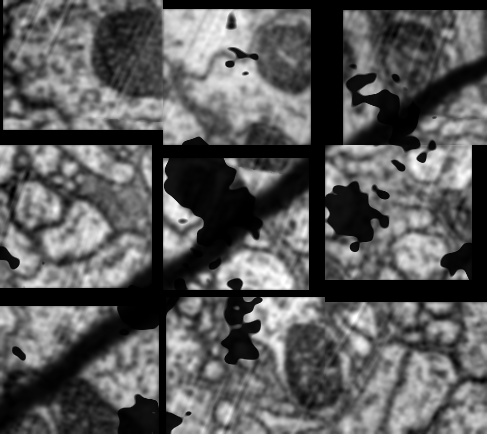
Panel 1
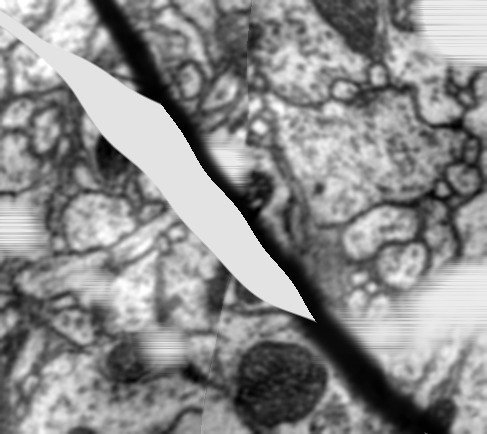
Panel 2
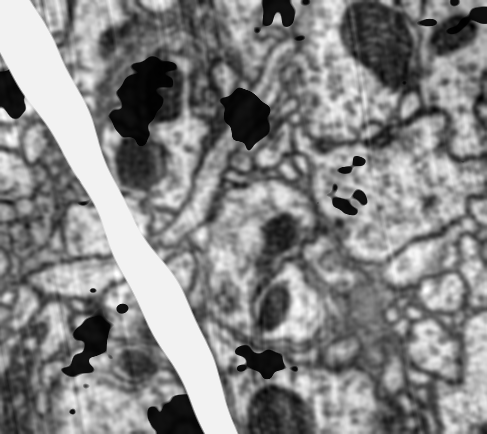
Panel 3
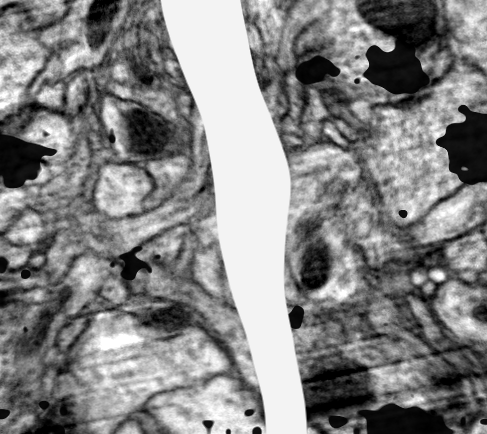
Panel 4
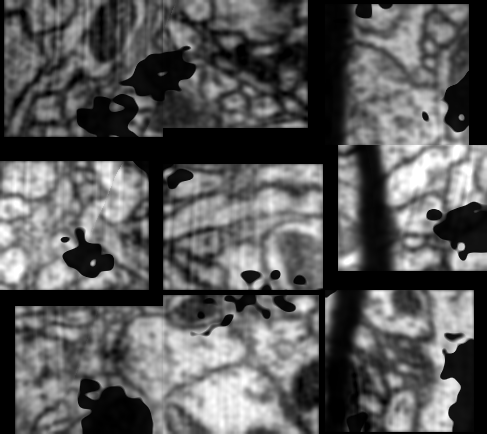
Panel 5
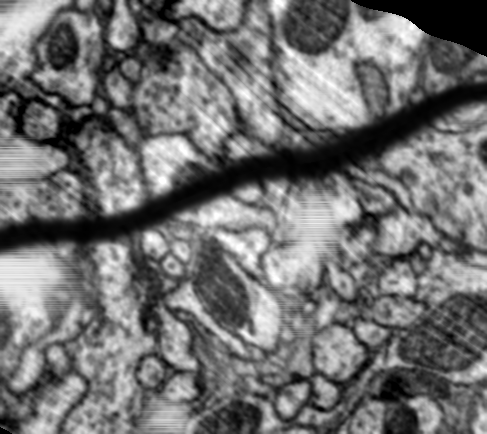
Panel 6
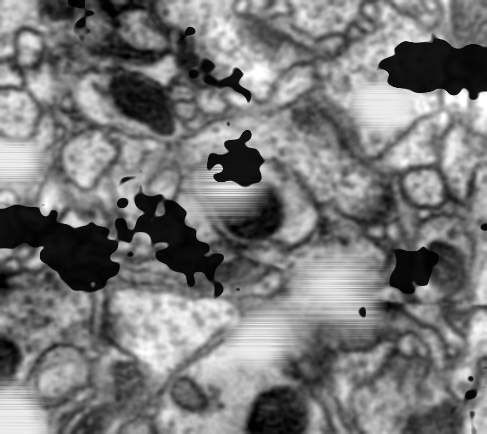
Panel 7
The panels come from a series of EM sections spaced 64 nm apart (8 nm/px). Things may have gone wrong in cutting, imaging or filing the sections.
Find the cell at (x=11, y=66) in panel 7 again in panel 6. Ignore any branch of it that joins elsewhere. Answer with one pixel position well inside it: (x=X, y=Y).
(x=325, y=393)

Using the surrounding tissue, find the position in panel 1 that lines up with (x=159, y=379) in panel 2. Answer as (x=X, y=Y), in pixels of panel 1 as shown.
(x=229, y=118)

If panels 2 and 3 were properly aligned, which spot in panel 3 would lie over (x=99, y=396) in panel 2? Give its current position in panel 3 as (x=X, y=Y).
(x=110, y=389)

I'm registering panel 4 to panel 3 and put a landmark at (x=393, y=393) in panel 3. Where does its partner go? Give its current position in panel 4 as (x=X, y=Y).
(x=442, y=352)

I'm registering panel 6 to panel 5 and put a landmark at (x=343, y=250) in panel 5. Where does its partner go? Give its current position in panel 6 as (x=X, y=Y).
(x=202, y=169)

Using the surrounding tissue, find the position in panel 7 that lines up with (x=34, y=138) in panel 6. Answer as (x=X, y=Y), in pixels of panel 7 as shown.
(x=418, y=170)

